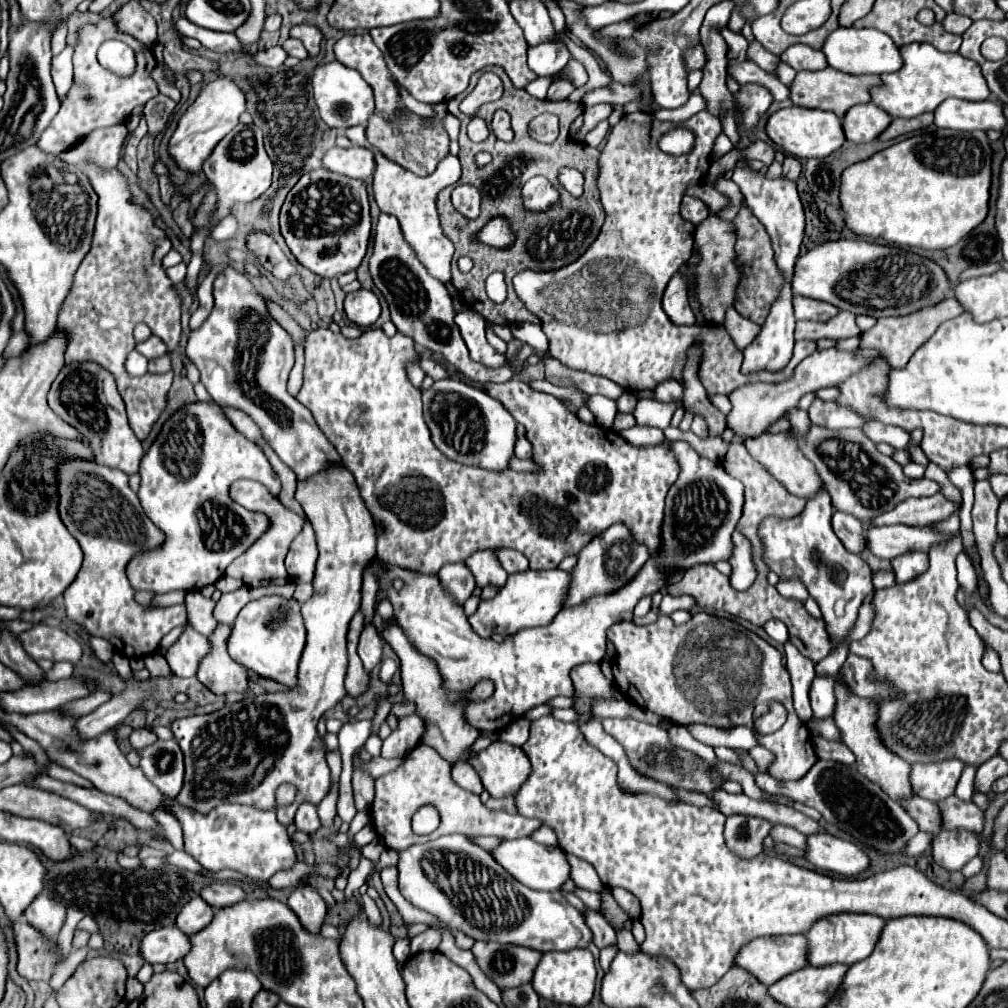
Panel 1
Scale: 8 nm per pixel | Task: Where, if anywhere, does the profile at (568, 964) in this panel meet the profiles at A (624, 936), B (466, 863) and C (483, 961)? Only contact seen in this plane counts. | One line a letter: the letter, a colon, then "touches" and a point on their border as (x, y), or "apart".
A: apart
B: touches (564, 951)
C: touches (535, 967)

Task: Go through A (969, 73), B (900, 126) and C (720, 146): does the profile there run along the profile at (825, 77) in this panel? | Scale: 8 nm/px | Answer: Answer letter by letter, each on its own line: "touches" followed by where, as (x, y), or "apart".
A: touches (873, 86)
B: apart
C: apart

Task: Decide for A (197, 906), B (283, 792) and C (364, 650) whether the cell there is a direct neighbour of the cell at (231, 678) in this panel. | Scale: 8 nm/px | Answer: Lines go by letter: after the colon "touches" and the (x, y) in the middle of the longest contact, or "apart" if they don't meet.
A: apart
B: apart
C: apart

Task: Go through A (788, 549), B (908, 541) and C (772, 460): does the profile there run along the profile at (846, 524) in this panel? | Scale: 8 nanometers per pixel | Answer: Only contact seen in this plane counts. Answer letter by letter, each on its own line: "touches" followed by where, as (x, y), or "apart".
A: touches (839, 538)
B: touches (863, 538)
C: apart

